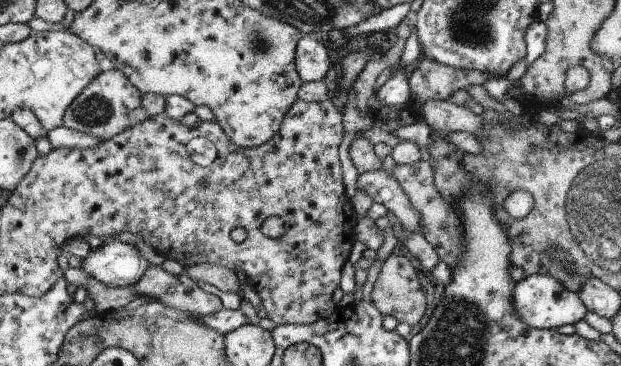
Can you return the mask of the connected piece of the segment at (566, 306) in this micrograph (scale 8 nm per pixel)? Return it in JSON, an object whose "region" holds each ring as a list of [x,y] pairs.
{"region":[[[536,273],[516,282],[512,301],[514,301],[516,315],[526,325],[540,330],[558,330],[562,325],[575,325],[588,313],[576,292],[568,291],[560,281],[548,274]]]}

